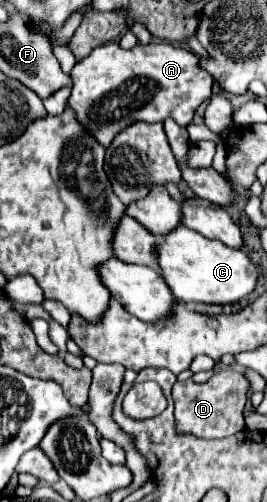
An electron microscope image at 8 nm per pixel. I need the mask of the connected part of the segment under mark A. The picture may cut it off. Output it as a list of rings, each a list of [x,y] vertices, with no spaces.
[[[157,39],[133,49],[121,49],[119,41],[101,45],[75,63],[71,79],[73,91],[67,105],[75,109],[77,119],[105,147],[133,121],[157,123],[171,117],[179,125],[189,125],[195,109],[211,97],[213,85],[211,75],[199,69],[199,57],[193,51]]]

